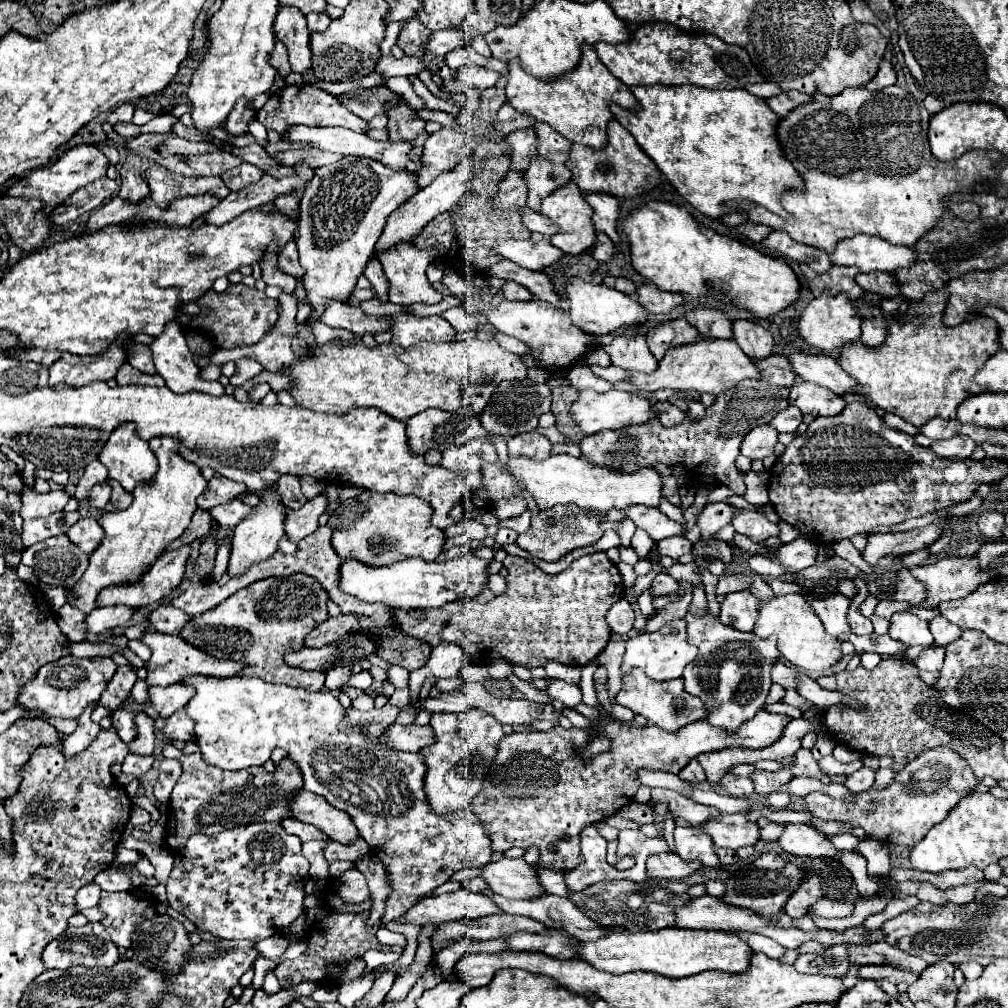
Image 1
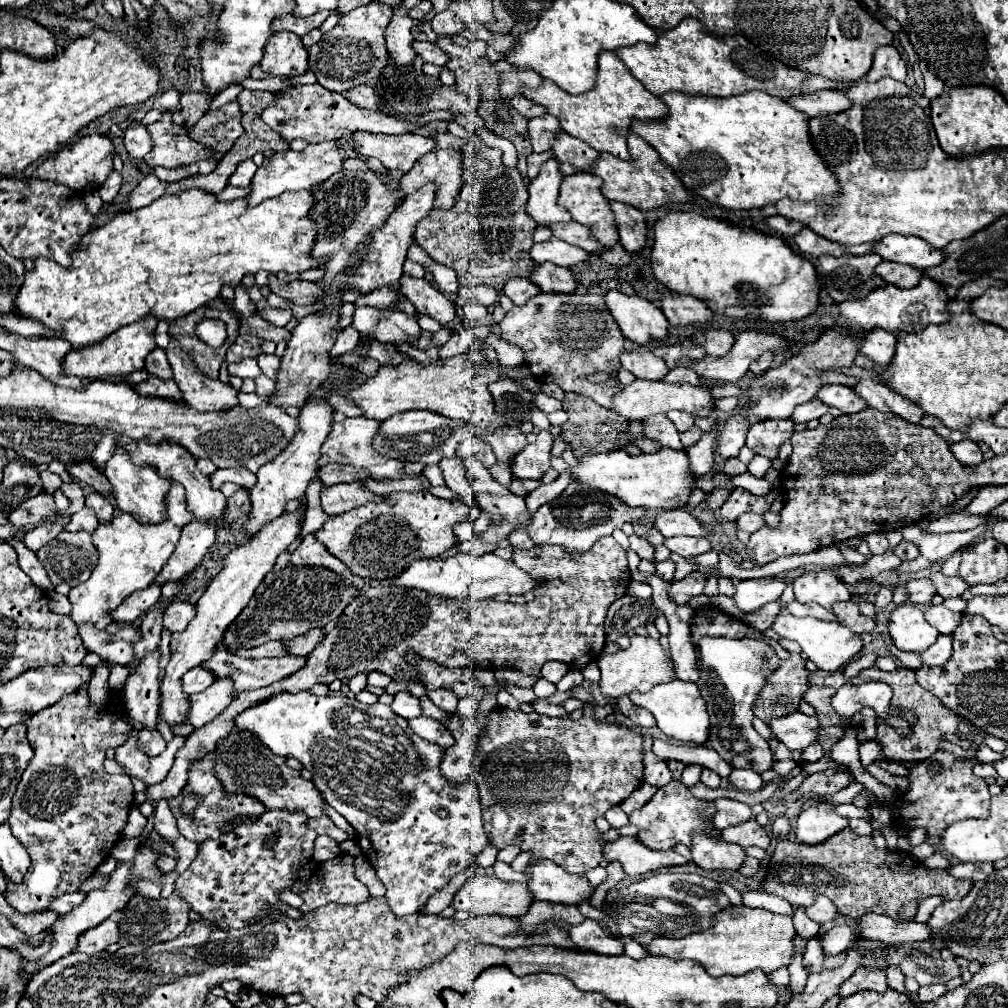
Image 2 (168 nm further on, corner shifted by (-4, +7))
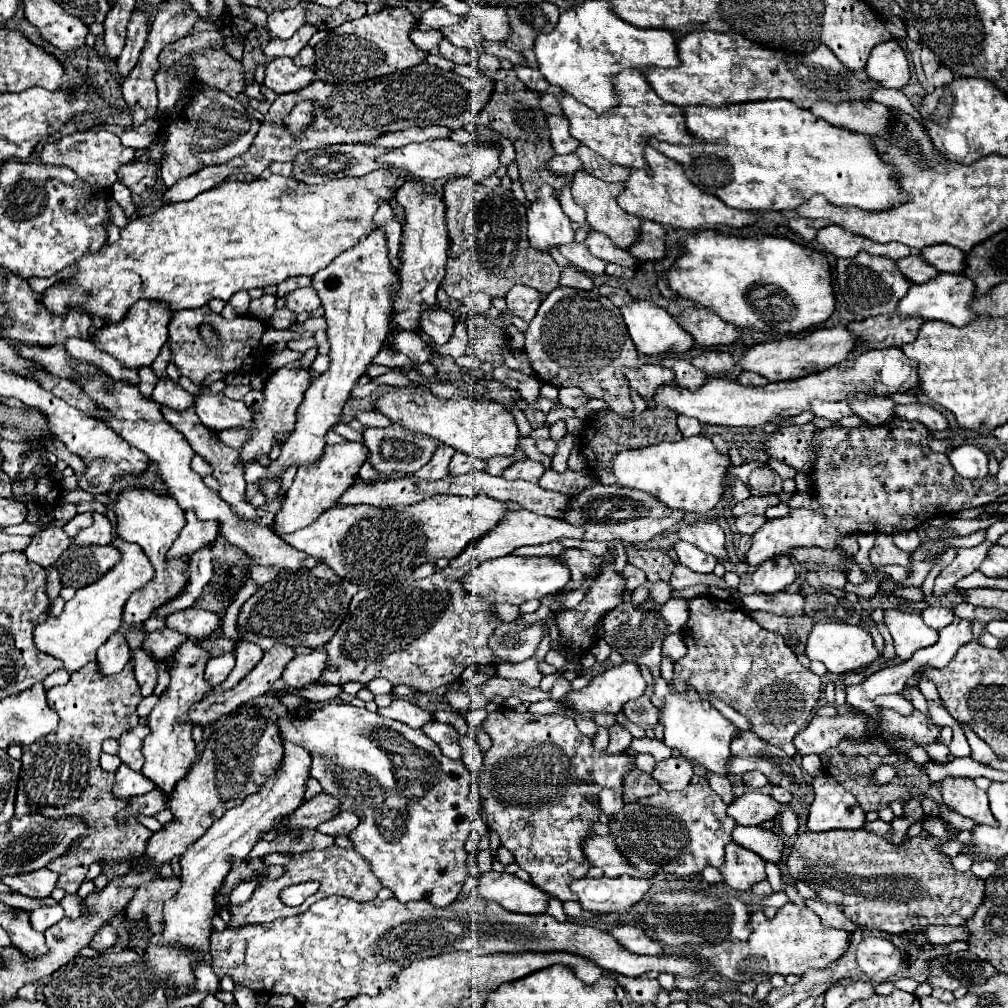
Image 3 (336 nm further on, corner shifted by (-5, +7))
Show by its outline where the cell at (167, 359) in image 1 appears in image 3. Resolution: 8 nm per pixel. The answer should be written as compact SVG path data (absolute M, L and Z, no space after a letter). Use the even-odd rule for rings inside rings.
M200 392L194 396L194 410L200 416L202 424L210 430L226 430L234 426L248 426L252 412L242 400L232 400L224 392L210 394Z

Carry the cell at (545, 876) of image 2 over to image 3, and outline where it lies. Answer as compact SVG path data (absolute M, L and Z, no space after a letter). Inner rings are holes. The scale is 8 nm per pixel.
M620 876L620 878L580 878L570 882L570 890L578 896L578 902L584 910L594 912L624 912L628 906L640 902L650 888L648 878L632 878L632 876Z

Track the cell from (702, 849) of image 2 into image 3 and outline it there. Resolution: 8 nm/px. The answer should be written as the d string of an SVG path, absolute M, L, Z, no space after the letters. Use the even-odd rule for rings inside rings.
M734 842L726 846L726 862L720 866L720 872L724 880L736 890L748 890L754 882L766 878L764 860Z

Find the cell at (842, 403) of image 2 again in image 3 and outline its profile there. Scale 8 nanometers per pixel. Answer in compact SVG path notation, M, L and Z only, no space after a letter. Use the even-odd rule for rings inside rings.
M850 396L846 402L850 404L852 412L868 424L884 424L890 420L890 416L894 416L894 402L884 396L866 396L864 400Z

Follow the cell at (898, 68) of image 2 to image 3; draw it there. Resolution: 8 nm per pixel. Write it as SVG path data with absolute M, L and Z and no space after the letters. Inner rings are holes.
M896 40L874 46L866 64L866 74L870 80L876 80L886 88L906 86L910 70L902 46Z

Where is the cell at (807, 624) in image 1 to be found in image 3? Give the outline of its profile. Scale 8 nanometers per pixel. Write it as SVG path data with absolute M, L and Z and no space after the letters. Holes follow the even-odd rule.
M814 624L810 634L808 634L808 642L806 642L806 656L810 660L820 660L828 672L832 674L842 674L842 672L850 672L850 670L858 670L868 666L870 662L874 662L880 654L874 648L872 636L868 632L864 632L860 626L850 626L850 624Z

